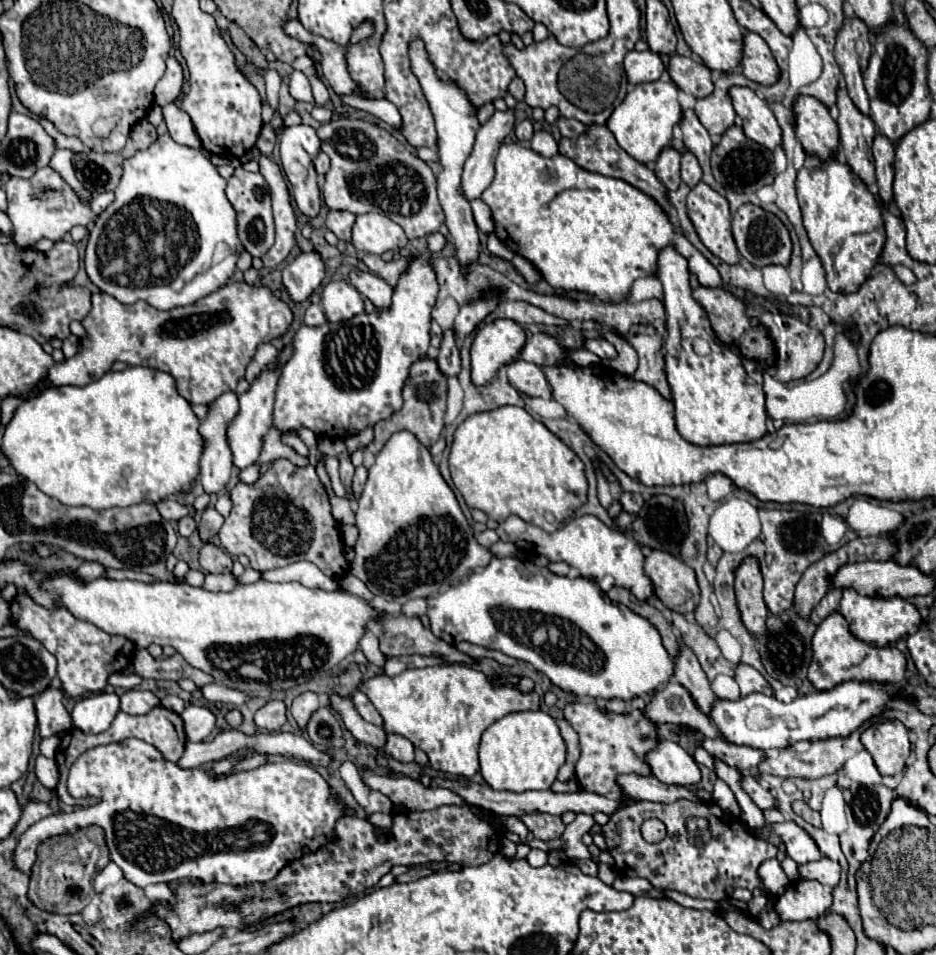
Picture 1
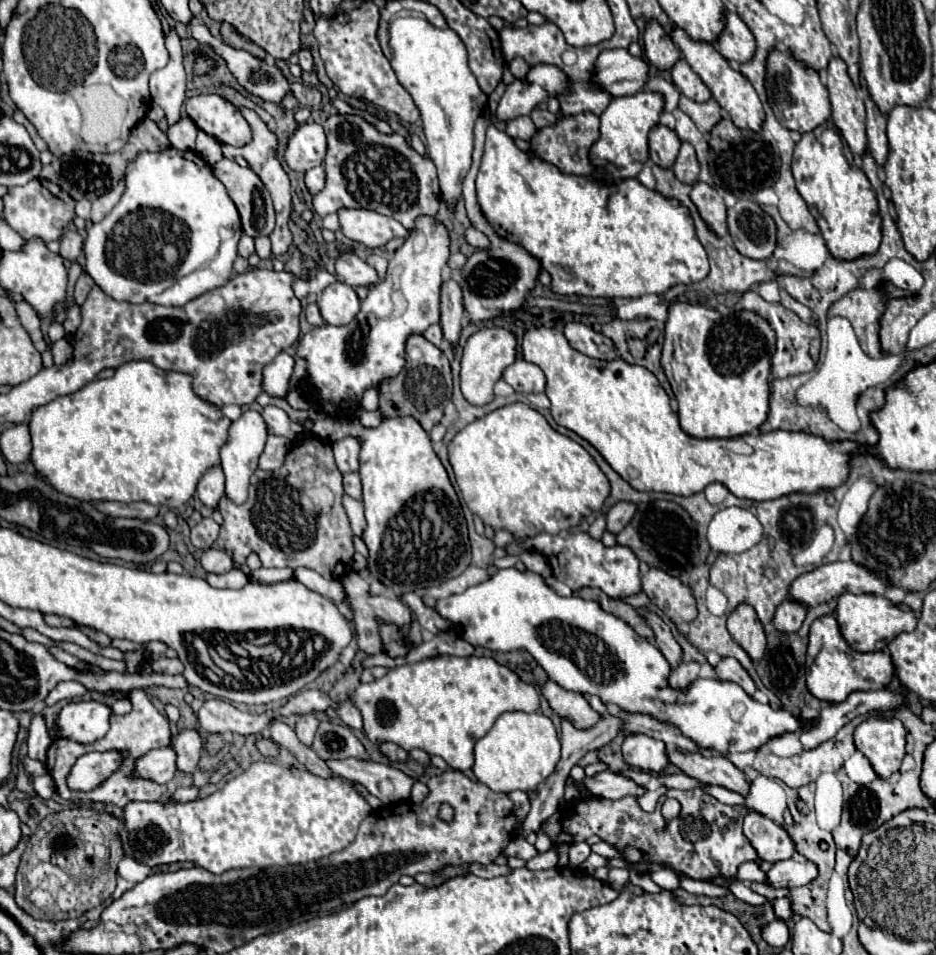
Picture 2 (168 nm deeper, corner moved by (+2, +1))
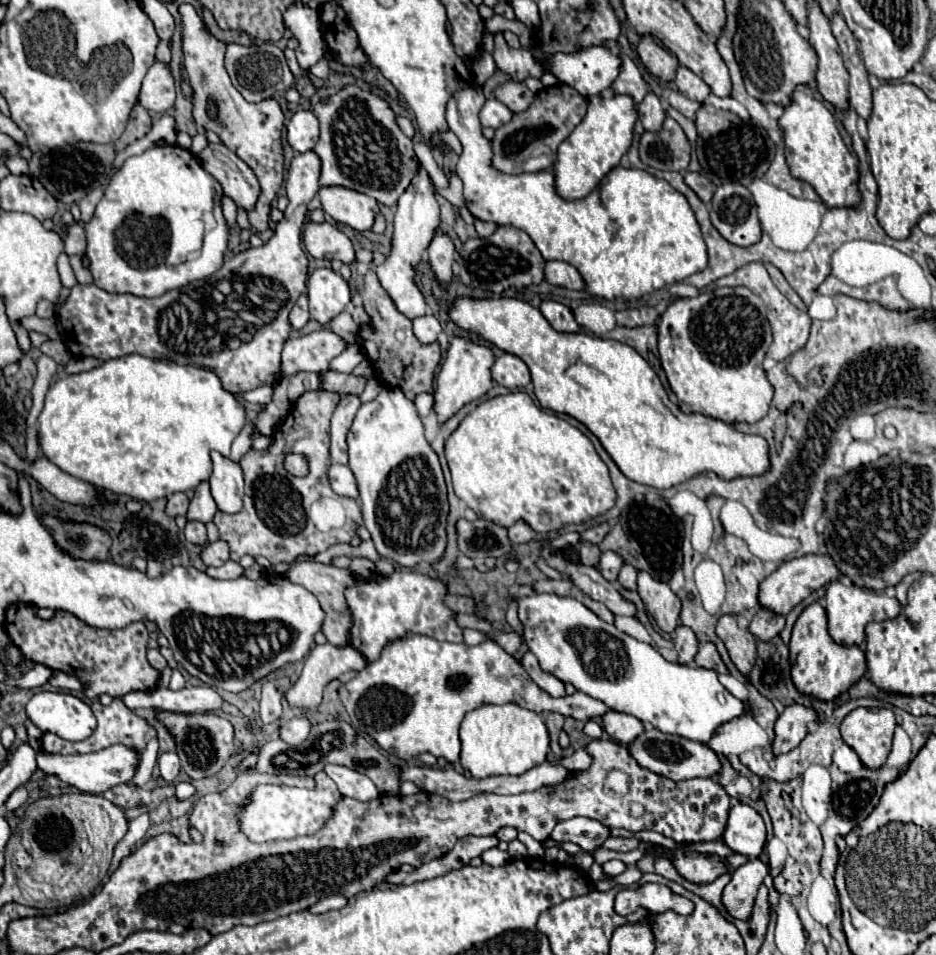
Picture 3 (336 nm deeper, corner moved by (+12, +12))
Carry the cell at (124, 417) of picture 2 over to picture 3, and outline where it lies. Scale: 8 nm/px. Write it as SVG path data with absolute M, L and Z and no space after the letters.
M129 354L129 356L117 358L117 360L107 360L93 370L71 374L67 378L55 380L51 384L47 396L45 396L45 406L43 406L43 412L39 416L39 434L41 434L39 444L45 452L45 456L53 464L57 464L63 472L67 472L75 478L81 478L81 480L85 480L85 482L89 482L97 488L105 488L105 490L111 490L115 494L125 494L125 496L129 496L133 500L139 500L139 502L151 502L151 500L157 500L157 498L171 496L175 492L193 490L201 482L209 480L209 476L211 476L211 456L209 456L209 452L217 450L223 456L229 456L231 444L237 438L237 434L243 430L245 424L247 424L247 414L245 414L243 404L235 398L235 394L227 392L221 386L221 380L215 372L211 372L207 368L197 368L197 366L181 366L181 364L167 362L167 360L165 362L163 360L153 360L153 358L145 358L141 354Z

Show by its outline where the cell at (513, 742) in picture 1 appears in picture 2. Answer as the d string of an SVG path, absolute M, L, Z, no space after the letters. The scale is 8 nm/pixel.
M541 711L535 713L503 713L491 731L475 743L475 765L473 773L477 781L497 793L537 789L555 771L561 759L561 741L555 725Z

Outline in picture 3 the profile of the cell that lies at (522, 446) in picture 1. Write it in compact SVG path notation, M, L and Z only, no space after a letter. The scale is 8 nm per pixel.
M509 392L505 396L495 396L491 400L485 400L483 404L479 404L461 424L459 428L449 436L449 440L445 442L445 458L447 458L447 464L449 464L449 470L451 470L451 478L453 478L453 490L457 494L457 498L461 498L479 518L483 520L493 520L495 524L501 524L505 528L513 526L515 522L523 520L527 522L535 532L539 534L551 534L551 532L557 532L561 530L563 526L567 524L583 524L583 522L589 522L593 520L595 516L601 516L605 514L609 508L615 506L615 488L613 488L613 482L611 482L611 476L609 476L609 470L605 466L605 462L601 460L601 456L597 454L593 442L575 426L571 426L569 422L565 422L563 418L555 416L555 414L547 414L545 410L541 410L529 394L525 392Z

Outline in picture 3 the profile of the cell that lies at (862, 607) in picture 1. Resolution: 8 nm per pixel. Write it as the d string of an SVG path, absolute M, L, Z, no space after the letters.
M839 580L827 584L825 600L827 600L825 612L827 612L827 620L829 620L829 634L837 644L843 644L843 646L861 646L865 640L865 626L869 622L889 620L893 616L899 616L899 612L901 612L897 598L889 598L885 592L845 586Z

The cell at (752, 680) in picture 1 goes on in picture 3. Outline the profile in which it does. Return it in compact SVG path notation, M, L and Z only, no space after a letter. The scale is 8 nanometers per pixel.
M705 642L705 644L699 646L699 652L695 656L695 664L699 668L715 670L717 674L727 674L727 668L725 668L725 664L723 664L723 660L721 660L715 644L711 644L711 642Z

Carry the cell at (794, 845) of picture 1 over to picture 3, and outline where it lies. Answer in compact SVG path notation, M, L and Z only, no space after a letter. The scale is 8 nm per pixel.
M733 802L721 840L735 852L757 858L765 846L763 818L747 804Z

